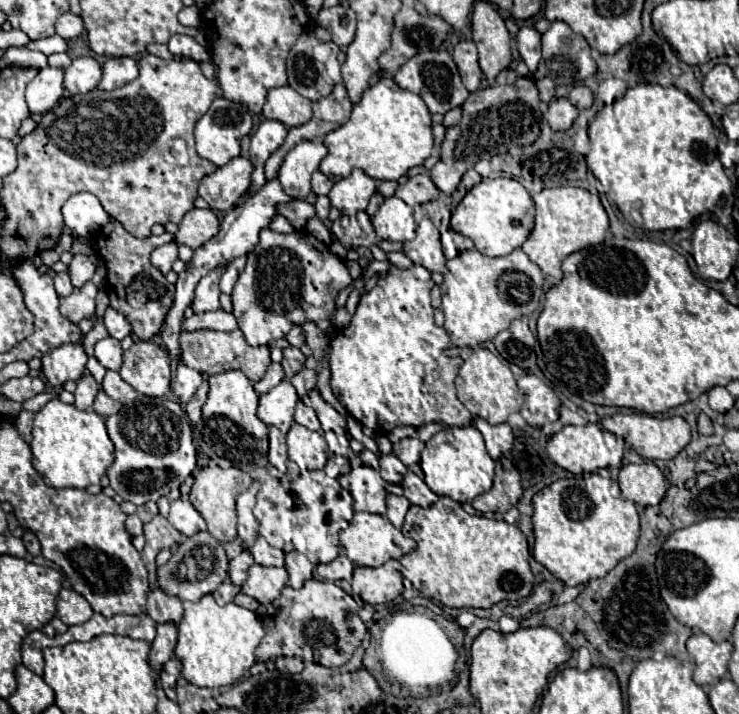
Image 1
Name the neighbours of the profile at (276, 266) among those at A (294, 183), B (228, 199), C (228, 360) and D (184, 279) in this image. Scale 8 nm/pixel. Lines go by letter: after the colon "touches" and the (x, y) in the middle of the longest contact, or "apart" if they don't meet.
A: apart
B: apart
C: touches (247, 341)
D: touches (258, 240)

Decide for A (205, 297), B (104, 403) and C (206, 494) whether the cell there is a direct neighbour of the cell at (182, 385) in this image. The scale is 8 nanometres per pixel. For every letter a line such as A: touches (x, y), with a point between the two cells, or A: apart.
A: apart
B: apart
C: apart

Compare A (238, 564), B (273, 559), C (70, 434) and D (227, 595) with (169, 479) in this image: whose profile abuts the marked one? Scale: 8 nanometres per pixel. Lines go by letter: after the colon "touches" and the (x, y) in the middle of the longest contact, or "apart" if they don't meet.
A: apart
B: apart
C: touches (112, 443)
D: apart

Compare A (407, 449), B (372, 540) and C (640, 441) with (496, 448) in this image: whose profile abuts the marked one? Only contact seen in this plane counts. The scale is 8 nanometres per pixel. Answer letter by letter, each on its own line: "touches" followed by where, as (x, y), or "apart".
A: apart
B: apart
C: apart

